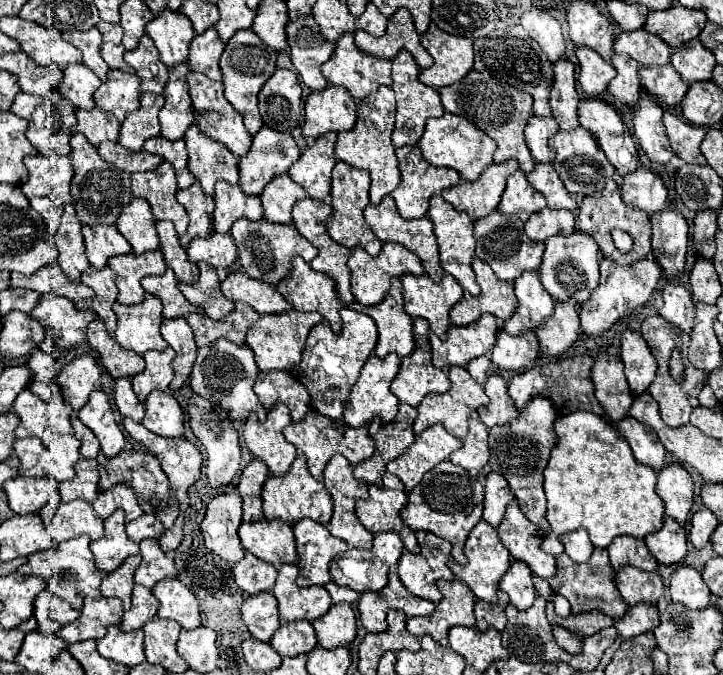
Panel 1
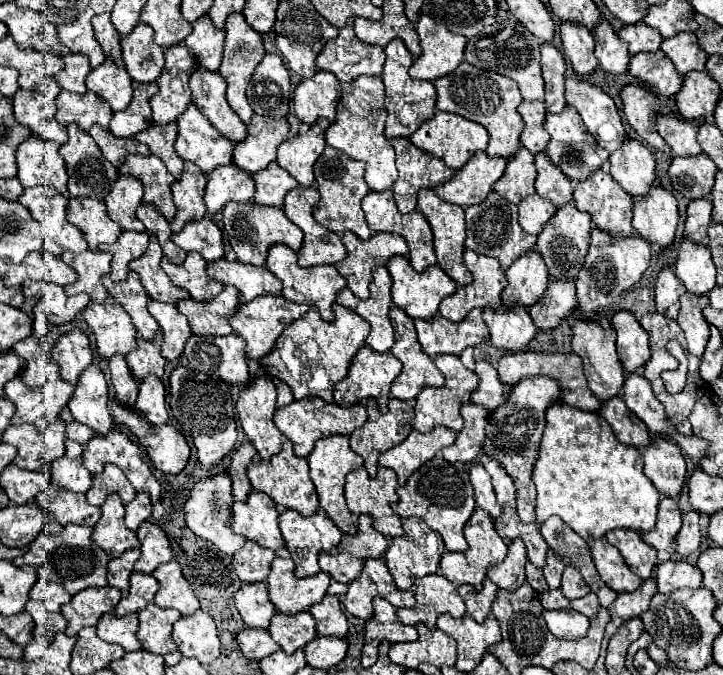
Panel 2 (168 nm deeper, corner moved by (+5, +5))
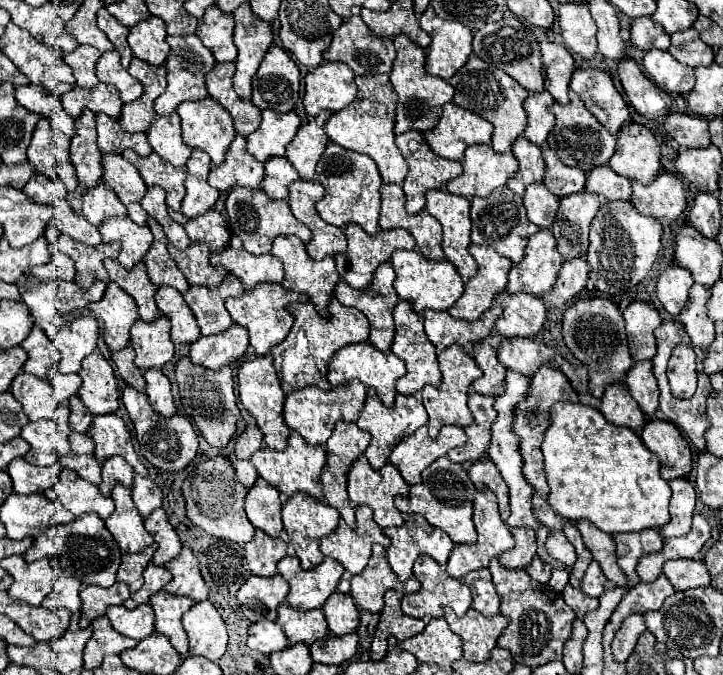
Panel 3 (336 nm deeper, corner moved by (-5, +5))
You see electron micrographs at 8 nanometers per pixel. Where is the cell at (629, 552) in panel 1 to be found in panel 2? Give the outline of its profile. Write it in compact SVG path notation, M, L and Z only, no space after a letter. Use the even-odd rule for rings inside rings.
M610 530L606 534L606 540L616 546L626 560L626 564L644 580L652 576L652 570L656 566L656 550L648 546L642 536L634 530Z

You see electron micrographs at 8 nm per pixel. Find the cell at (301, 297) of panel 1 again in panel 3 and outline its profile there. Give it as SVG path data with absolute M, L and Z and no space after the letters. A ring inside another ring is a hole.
M278 236L272 244L272 254L276 258L282 260L284 264L284 280L282 280L282 286L286 290L294 290L294 292L300 292L300 294L306 294L310 296L310 302L314 304L314 308L318 308L318 314L322 314L322 318L328 318L328 304L330 304L330 298L332 298L332 292L334 292L334 286L338 282L338 272L336 272L336 264L334 264L334 258L324 258L324 260L318 260L314 262L306 250L304 250L304 244L296 238L296 236Z

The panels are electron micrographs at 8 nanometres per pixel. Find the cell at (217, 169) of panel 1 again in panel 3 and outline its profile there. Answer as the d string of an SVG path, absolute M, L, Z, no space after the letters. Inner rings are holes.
M206 96L198 102L182 102L178 114L182 120L184 142L204 150L212 158L212 164L220 164L236 136L228 110L212 96Z

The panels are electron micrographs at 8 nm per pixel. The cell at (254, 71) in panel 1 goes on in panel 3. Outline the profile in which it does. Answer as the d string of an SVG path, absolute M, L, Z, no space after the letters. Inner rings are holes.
M240 4L234 10L234 18L236 18L234 44L238 46L238 58L232 82L236 94L250 100L252 76L256 74L266 50L272 44L272 28L270 22L260 20L250 10L250 4Z

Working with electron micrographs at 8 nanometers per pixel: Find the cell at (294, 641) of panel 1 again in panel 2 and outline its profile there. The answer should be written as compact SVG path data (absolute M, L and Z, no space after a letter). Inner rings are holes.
M278 612L272 618L268 632L286 654L292 654L316 638L316 620L310 612L300 612L294 616Z

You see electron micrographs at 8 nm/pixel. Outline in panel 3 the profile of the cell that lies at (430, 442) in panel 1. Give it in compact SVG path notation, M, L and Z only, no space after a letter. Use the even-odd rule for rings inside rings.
M422 426L412 436L404 438L392 450L388 460L400 470L402 478L408 484L418 484L424 468L446 456L450 448L458 448L464 442L466 434L460 426L444 426L436 438L430 438L426 426Z

